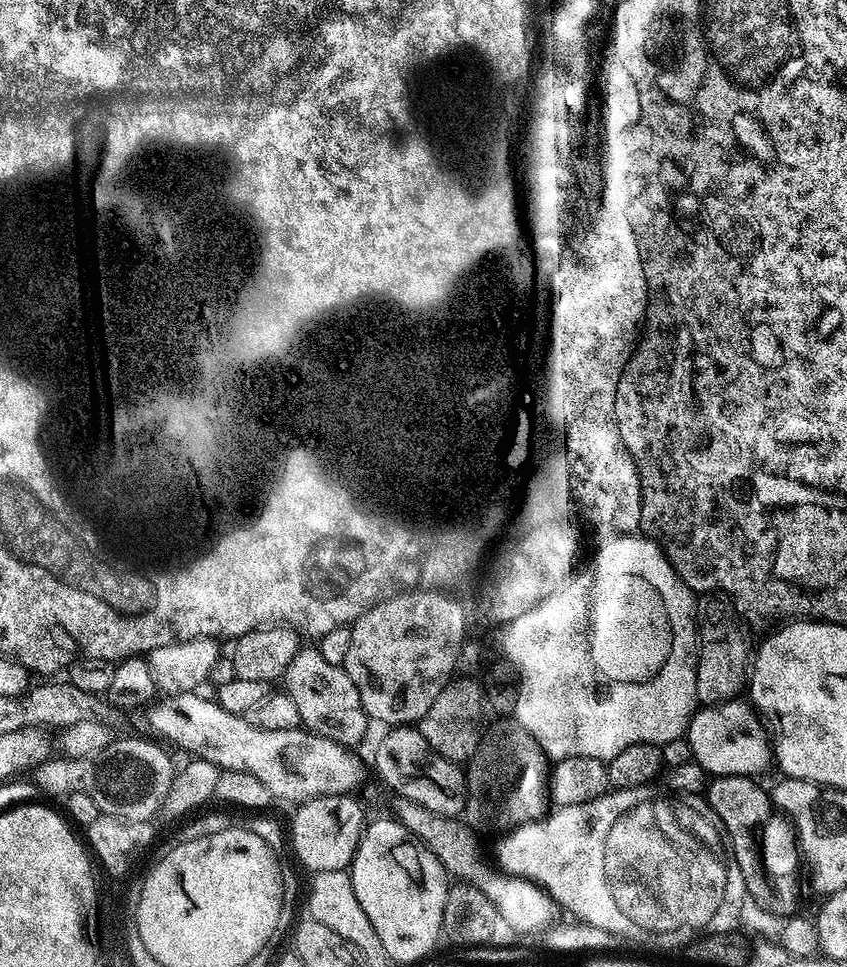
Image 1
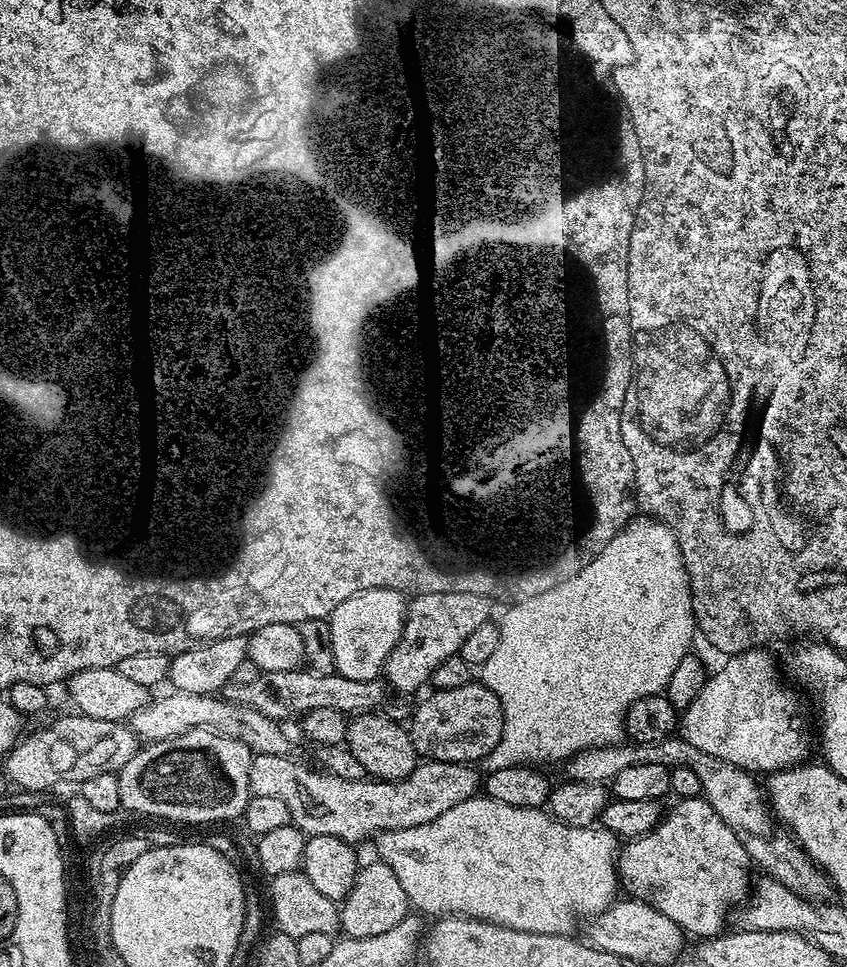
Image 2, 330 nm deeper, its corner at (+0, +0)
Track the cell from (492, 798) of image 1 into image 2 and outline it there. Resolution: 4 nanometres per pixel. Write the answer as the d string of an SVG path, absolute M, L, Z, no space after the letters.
M253 755L249 793L270 794L286 802L292 823L308 836L333 836L353 846L360 846L371 832L383 834L395 828L434 822L438 814L446 814L446 810L454 810L454 806L471 800L482 788L482 776L471 763L425 759L404 780L343 780L324 770L315 772L302 761L292 759L291 755Z

